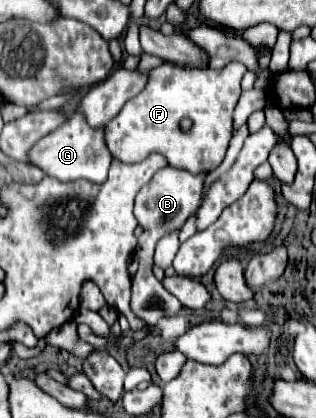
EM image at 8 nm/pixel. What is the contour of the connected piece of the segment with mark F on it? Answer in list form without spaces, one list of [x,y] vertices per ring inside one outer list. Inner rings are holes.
[[[162,63],[160,67],[152,69],[148,73],[148,83],[138,97],[130,99],[122,111],[108,123],[108,129],[104,129],[106,145],[114,159],[120,159],[124,163],[138,163],[146,159],[150,153],[160,153],[166,157],[170,167],[186,169],[188,173],[208,173],[216,169],[228,149],[228,143],[234,135],[234,105],[240,97],[240,79],[246,73],[246,67],[242,63],[230,63],[224,69],[182,69],[174,63]],[[190,117],[194,125],[184,131],[180,127],[180,119]]]

